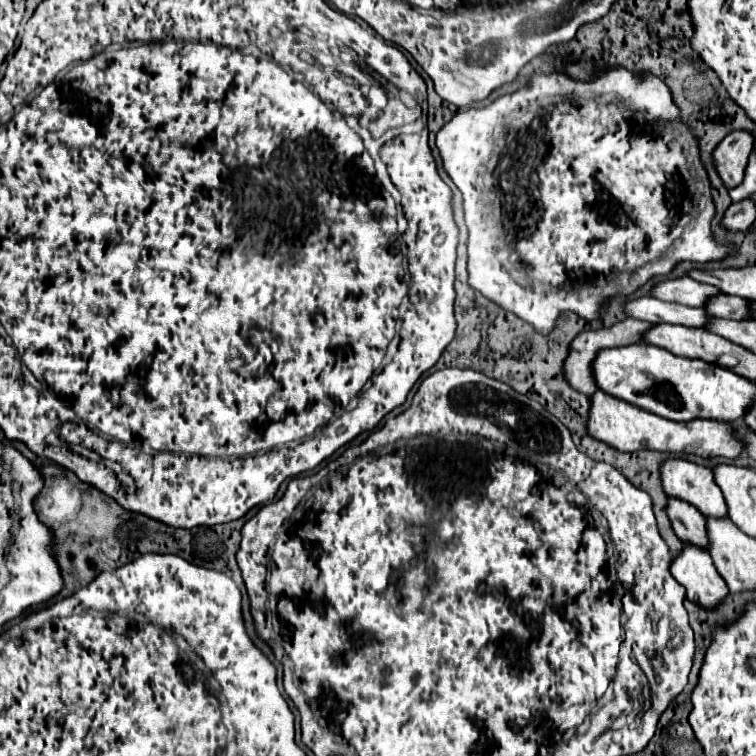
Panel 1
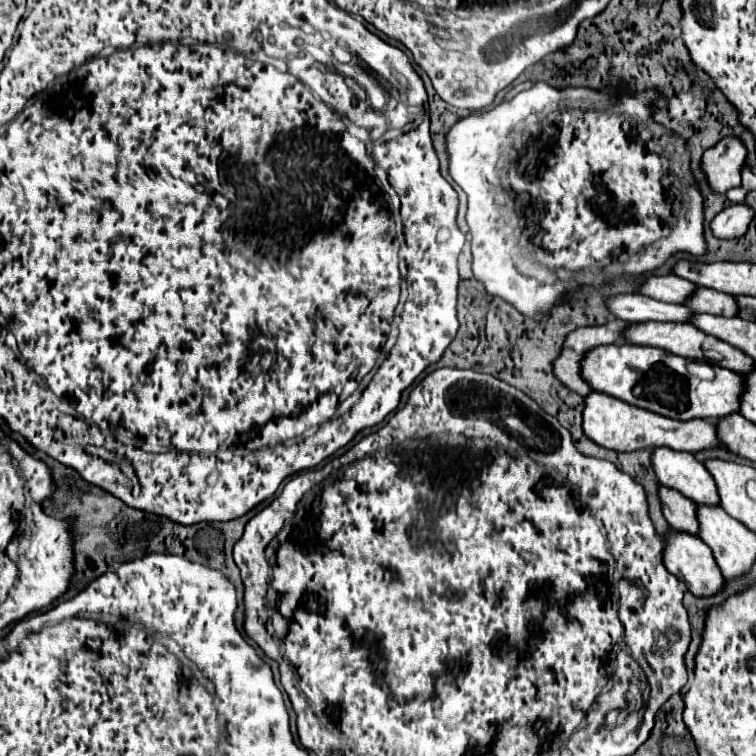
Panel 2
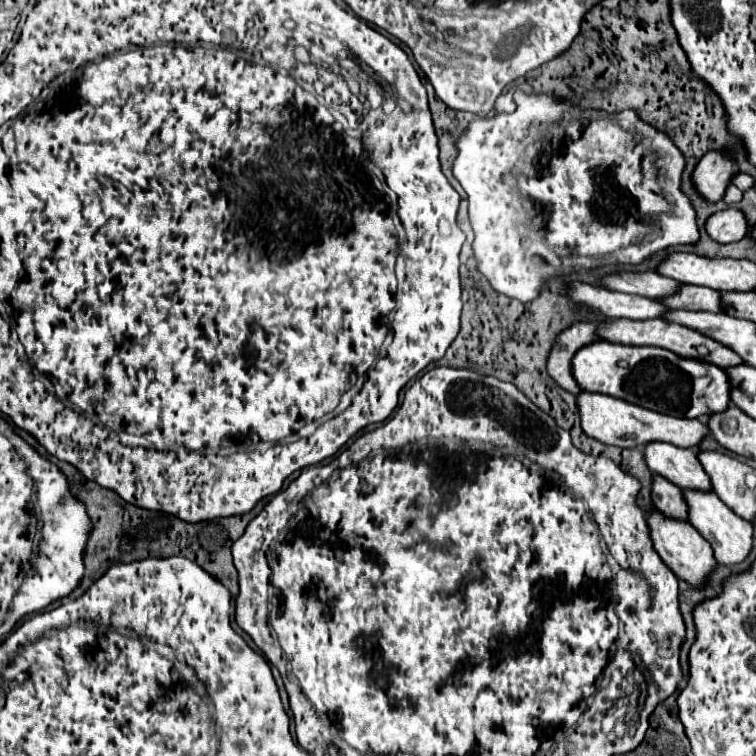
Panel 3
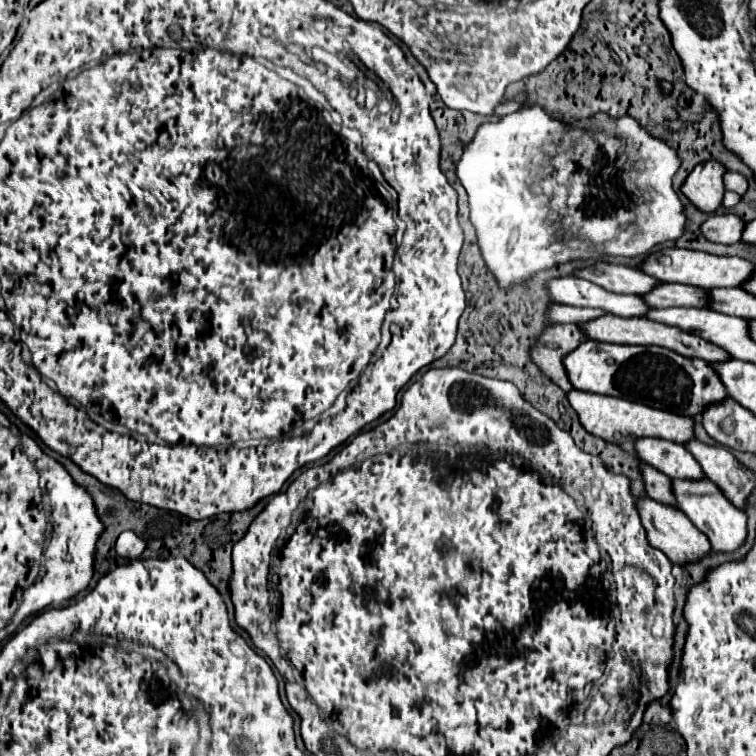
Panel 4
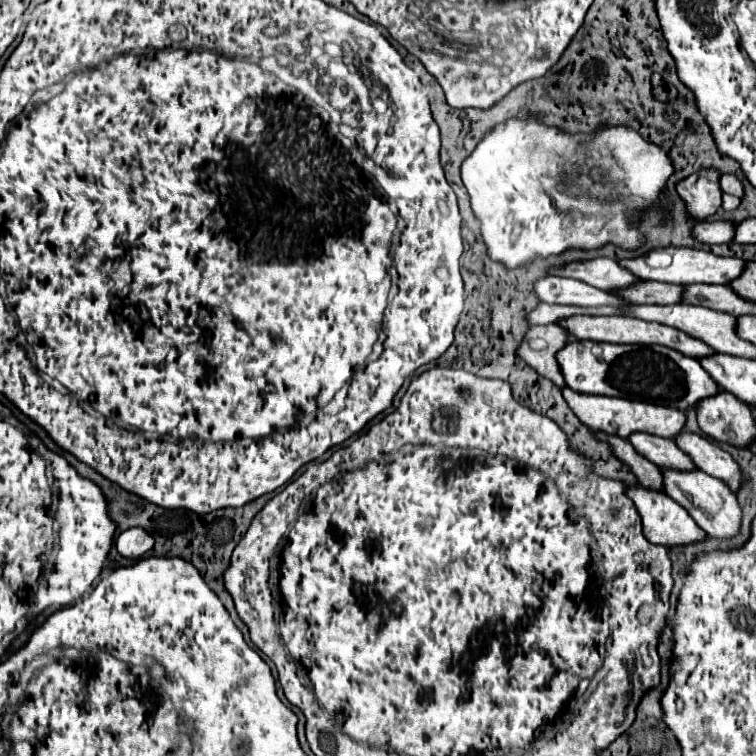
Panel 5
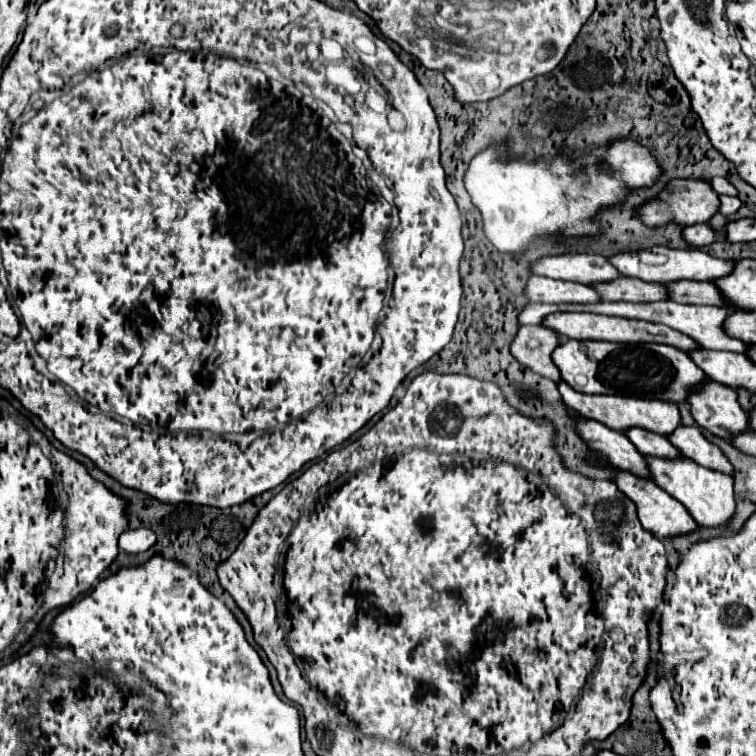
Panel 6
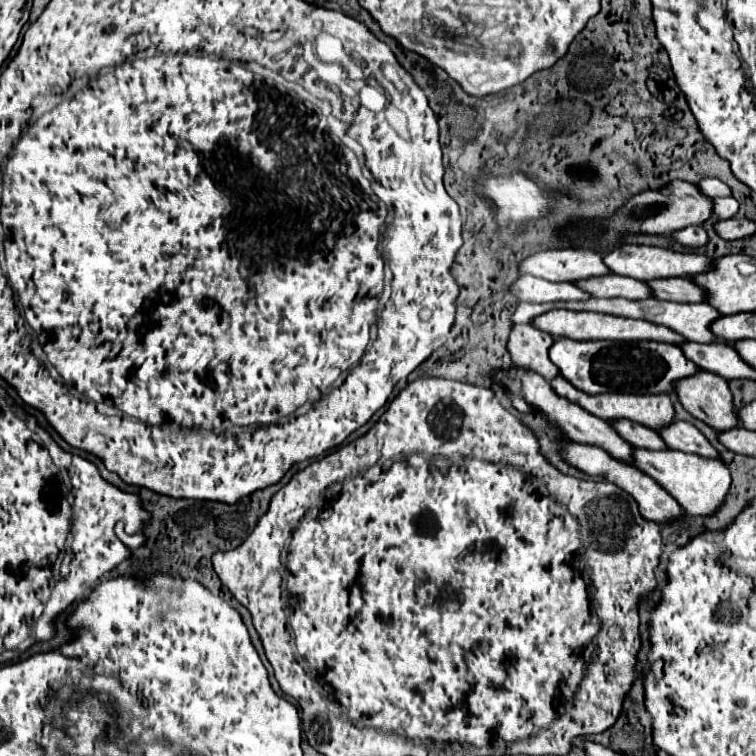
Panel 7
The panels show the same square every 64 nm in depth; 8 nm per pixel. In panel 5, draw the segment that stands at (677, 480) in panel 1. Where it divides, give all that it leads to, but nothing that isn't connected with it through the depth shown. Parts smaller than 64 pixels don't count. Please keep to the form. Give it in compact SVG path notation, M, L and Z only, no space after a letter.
M636 432L630 436L632 446L636 448L638 454L642 454L646 460L650 460L652 464L666 468L666 470L696 470L696 464L690 460L688 454L684 454L674 440L668 438L658 438L652 434L642 434Z

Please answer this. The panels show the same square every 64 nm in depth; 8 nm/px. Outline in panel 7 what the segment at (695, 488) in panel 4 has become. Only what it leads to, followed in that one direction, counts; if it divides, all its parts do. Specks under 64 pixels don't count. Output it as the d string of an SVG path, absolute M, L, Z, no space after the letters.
M634 448L634 464L638 470L646 472L650 478L654 478L670 496L676 498L676 502L686 510L690 516L712 516L716 514L728 494L730 488L730 470L722 460L708 460L702 456L692 456L678 450L640 450Z

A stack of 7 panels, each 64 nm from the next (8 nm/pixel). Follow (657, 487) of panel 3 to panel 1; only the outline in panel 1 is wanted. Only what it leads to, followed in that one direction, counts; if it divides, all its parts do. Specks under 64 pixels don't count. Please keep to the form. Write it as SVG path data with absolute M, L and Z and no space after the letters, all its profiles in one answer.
M668 498L668 516L676 536L684 544L702 546L708 550L708 534L706 534L706 518L688 502L678 498Z

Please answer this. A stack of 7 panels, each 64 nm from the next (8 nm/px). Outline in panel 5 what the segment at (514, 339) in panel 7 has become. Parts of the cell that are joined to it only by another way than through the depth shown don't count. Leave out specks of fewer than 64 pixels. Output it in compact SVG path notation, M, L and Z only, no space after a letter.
M560 324L532 326L518 350L518 356L522 356L540 376L552 380L558 388L564 388L566 382L556 362L556 352L564 348L568 340L570 334Z

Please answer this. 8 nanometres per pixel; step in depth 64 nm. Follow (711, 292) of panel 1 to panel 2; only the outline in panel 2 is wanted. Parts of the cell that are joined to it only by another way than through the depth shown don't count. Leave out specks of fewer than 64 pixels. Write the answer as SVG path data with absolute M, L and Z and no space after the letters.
M674 274L672 276L650 276L646 284L640 288L640 292L660 302L684 304L692 296L692 292L696 292L696 284L690 284L690 280L684 280Z

